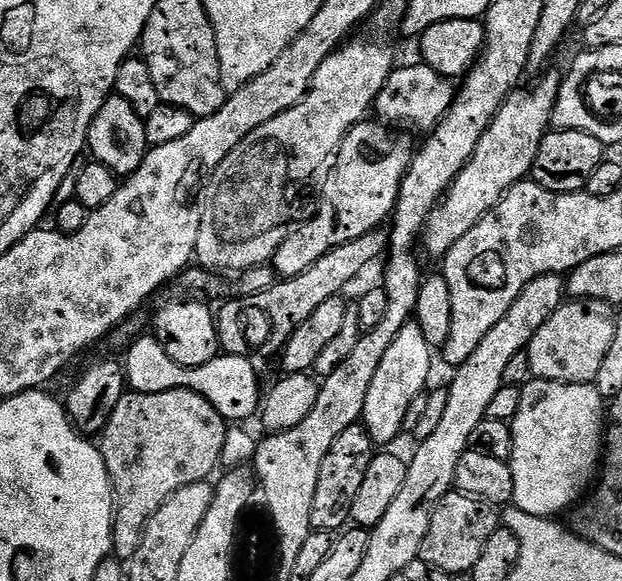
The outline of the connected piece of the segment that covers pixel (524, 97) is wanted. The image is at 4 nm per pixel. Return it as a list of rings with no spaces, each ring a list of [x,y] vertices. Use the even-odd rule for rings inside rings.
[[[542,73],[531,88],[522,87],[512,92],[501,110],[481,136],[477,149],[454,180],[447,195],[427,219],[421,237],[423,247],[436,258],[446,256],[449,249],[460,241],[480,221],[485,213],[496,207],[513,185],[524,179],[536,160],[537,150],[550,131],[552,114],[560,94],[562,75]]]

